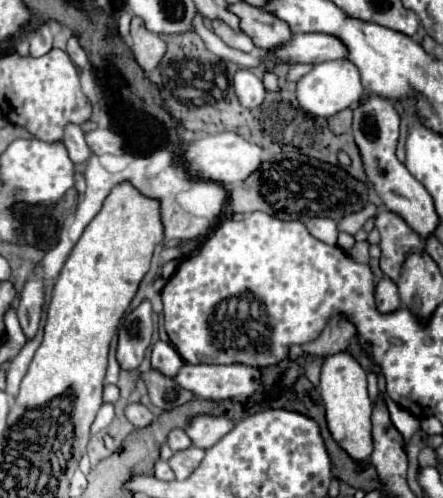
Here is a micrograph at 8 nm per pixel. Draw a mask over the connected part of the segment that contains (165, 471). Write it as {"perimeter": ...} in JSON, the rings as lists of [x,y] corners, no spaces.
{"perimeter":[[[158,461],[154,467],[154,477],[162,479],[162,481],[172,481],[174,479],[174,471],[170,469],[170,465],[166,461]]]}

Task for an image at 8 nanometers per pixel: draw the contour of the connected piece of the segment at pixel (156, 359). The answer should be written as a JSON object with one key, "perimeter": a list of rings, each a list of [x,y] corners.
{"perimeter":[[[164,341],[154,343],[152,349],[152,369],[166,375],[166,377],[174,377],[174,373],[178,373],[178,369],[182,369],[184,359],[178,355],[178,351]]]}

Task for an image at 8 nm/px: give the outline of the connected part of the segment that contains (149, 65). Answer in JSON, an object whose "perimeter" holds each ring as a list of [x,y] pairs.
{"perimeter":[[[132,17],[132,51],[134,57],[138,61],[138,65],[150,73],[156,69],[156,65],[160,63],[162,55],[166,53],[166,43],[162,41],[160,35],[150,33],[144,25],[140,17]]]}

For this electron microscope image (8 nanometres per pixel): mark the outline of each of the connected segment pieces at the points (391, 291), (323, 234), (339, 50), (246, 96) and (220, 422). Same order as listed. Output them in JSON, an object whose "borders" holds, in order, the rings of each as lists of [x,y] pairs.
{"borders":[[[[382,277],[376,285],[376,305],[380,313],[390,313],[402,307],[398,287],[394,285],[394,281],[390,281],[390,277]]],[[[314,217],[314,219],[310,219],[306,223],[306,227],[316,239],[320,239],[320,241],[324,241],[328,245],[336,245],[336,237],[338,237],[336,221],[332,221],[328,217]]],[[[294,33],[286,47],[278,49],[274,55],[264,57],[266,69],[272,69],[270,59],[282,57],[294,63],[322,63],[346,57],[346,45],[338,41],[338,37],[330,37],[328,33]]],[[[240,69],[234,75],[234,89],[244,107],[256,107],[264,101],[264,93],[266,93],[264,83],[248,69]]],[[[200,415],[190,421],[190,427],[186,429],[188,437],[192,443],[200,449],[210,449],[216,441],[220,441],[234,423],[228,417],[210,417],[210,415]]]]}

